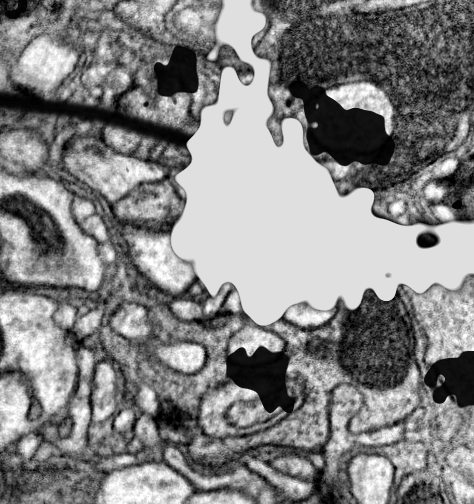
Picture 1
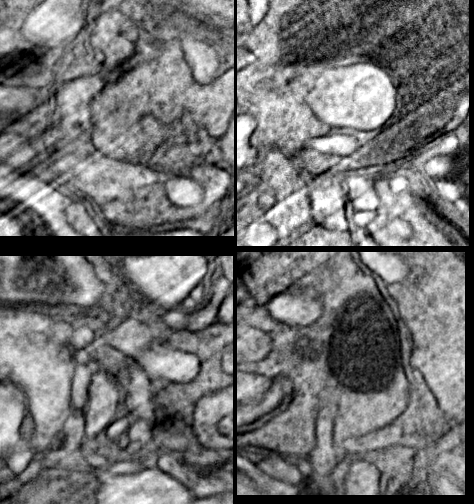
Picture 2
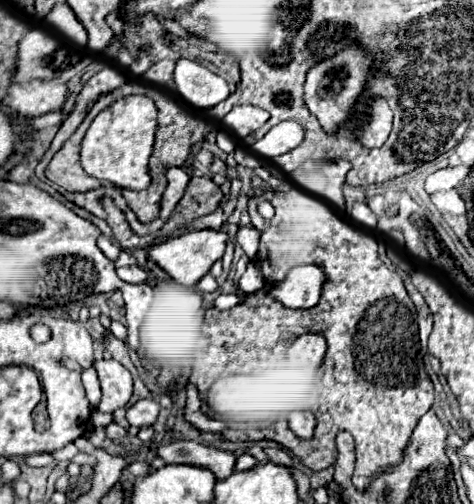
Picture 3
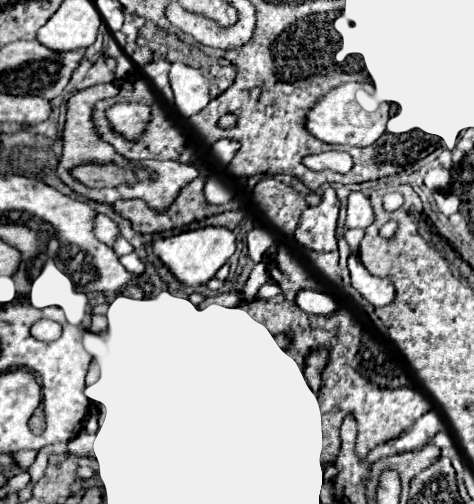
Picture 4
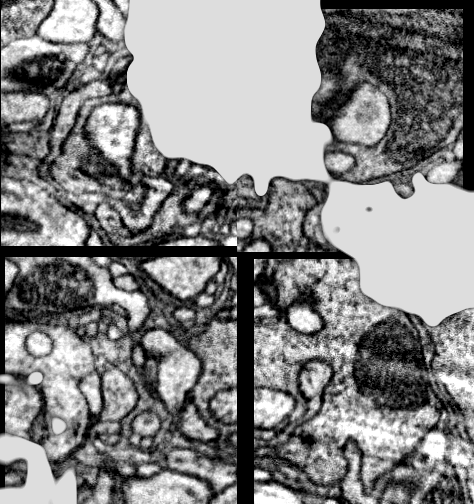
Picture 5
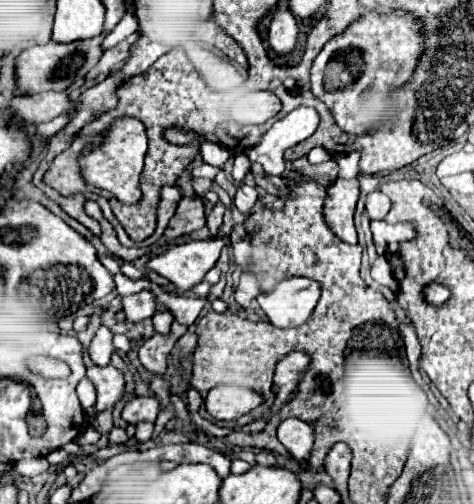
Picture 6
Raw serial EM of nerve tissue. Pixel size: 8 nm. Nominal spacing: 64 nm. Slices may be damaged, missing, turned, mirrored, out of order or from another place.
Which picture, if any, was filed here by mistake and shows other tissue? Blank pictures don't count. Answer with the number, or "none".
none

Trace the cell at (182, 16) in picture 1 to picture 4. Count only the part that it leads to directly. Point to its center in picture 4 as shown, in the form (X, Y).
(210, 6)

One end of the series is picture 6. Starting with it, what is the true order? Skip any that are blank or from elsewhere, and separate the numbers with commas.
6, 3, 5, 4, 2, 1

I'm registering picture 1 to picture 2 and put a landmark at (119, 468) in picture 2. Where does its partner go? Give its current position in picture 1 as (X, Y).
(125, 459)

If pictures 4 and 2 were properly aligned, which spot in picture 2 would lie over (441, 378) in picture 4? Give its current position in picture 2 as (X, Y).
(448, 356)

